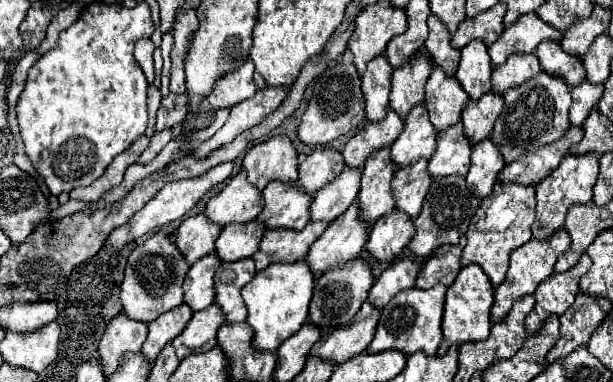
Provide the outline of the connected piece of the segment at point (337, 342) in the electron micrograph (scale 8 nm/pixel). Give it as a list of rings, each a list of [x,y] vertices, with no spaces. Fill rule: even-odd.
[[[366,301],[352,319],[352,323],[322,335],[322,339],[312,347],[310,355],[320,359],[330,359],[334,365],[348,361],[350,357],[366,351],[376,331],[378,319],[380,311]]]

